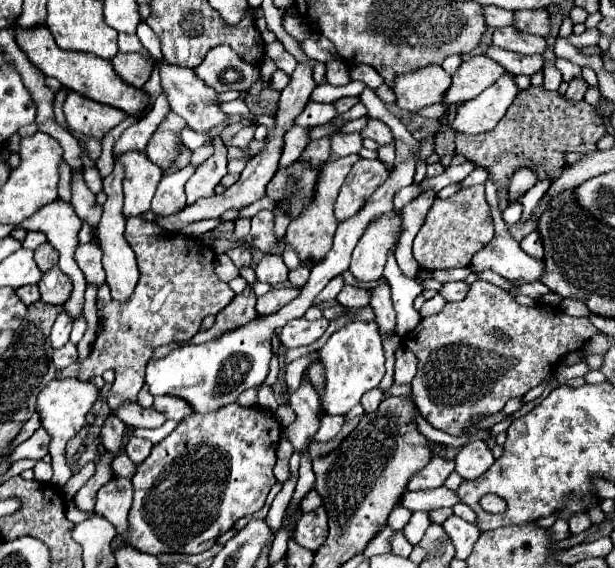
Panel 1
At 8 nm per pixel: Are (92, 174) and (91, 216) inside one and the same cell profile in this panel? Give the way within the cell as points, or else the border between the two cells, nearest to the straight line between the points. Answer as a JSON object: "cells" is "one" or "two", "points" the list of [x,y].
{"cells":"two","points":[[82,169],[84,182],[86,183],[86,186],[88,186],[89,191],[92,191],[95,195]]}

